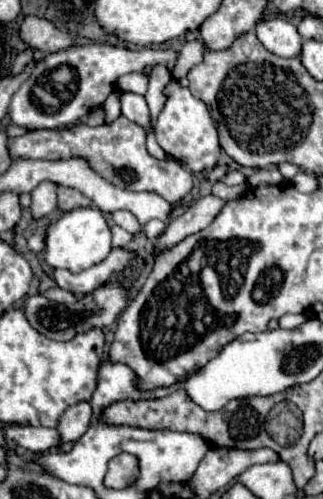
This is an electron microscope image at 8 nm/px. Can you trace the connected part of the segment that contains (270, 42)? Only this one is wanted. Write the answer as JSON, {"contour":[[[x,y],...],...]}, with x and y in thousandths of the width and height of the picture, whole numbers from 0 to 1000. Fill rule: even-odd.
{"contour":[[[861,34],[814,38],[789,54],[789,66],[796,66],[802,82],[820,90],[820,98],[833,98],[839,106],[851,106],[864,114],[926,114],[926,106],[932,106],[938,78],[932,78],[920,54],[901,50],[895,42],[876,42]]]}

